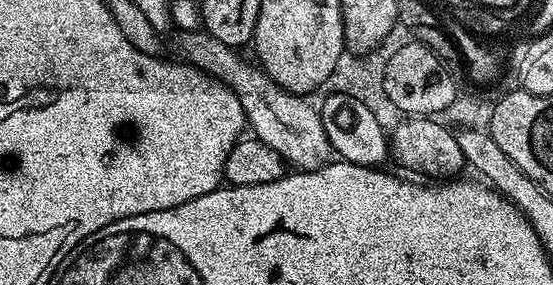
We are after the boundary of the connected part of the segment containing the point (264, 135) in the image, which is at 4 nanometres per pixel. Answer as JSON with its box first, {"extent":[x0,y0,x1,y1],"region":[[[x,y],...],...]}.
{"extent":[177,29,332,171],"region":[[[204,29],[196,31],[177,32],[178,51],[183,60],[189,66],[205,71],[214,79],[221,79],[236,93],[240,105],[246,114],[246,121],[253,138],[264,141],[264,145],[276,149],[280,157],[285,159],[291,168],[300,171],[315,171],[331,162],[332,152],[328,133],[324,133],[322,117],[317,106],[309,102],[309,98],[294,95],[291,91],[285,91],[276,81],[268,77],[266,71],[261,67],[241,59],[239,52],[233,47],[224,45],[224,41],[216,41]]]}

